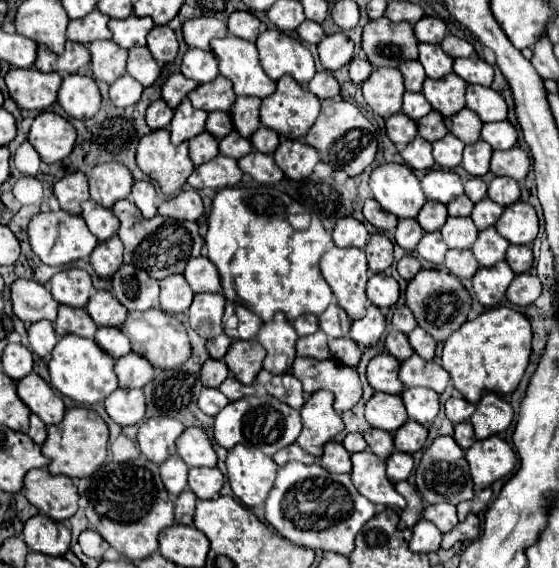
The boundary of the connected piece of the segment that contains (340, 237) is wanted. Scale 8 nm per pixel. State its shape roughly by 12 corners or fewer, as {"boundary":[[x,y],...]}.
{"boundary":[[347,216],[339,218],[333,242],[339,248],[365,248],[367,228]]}

